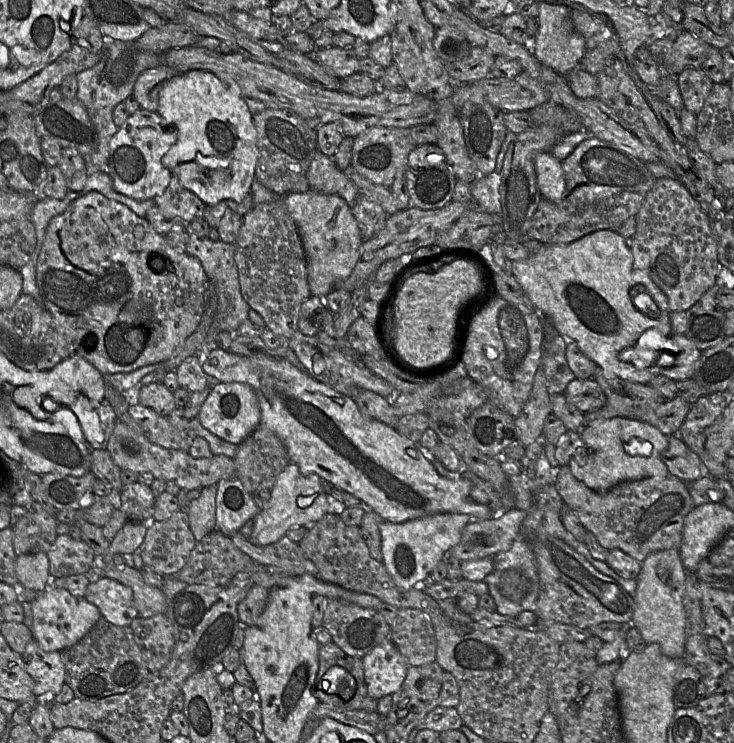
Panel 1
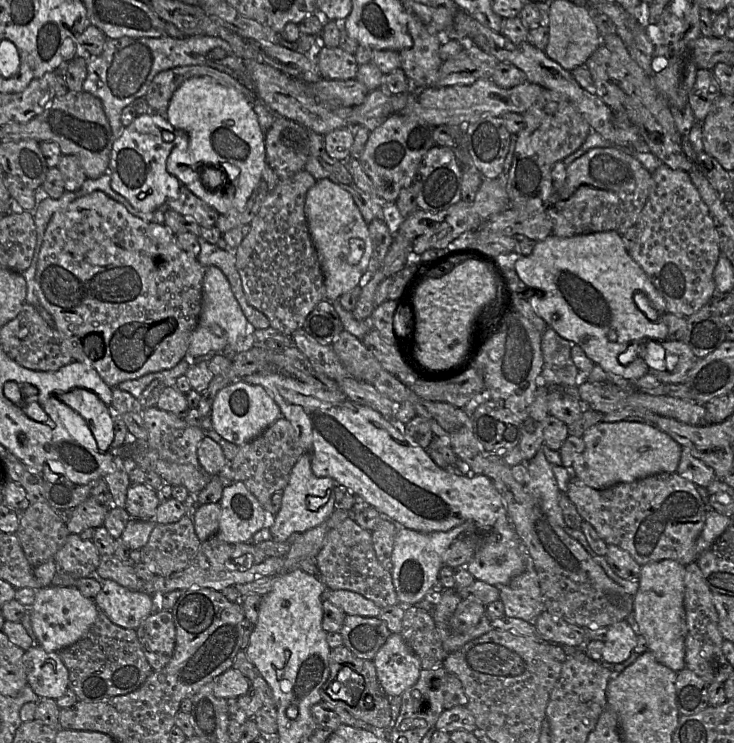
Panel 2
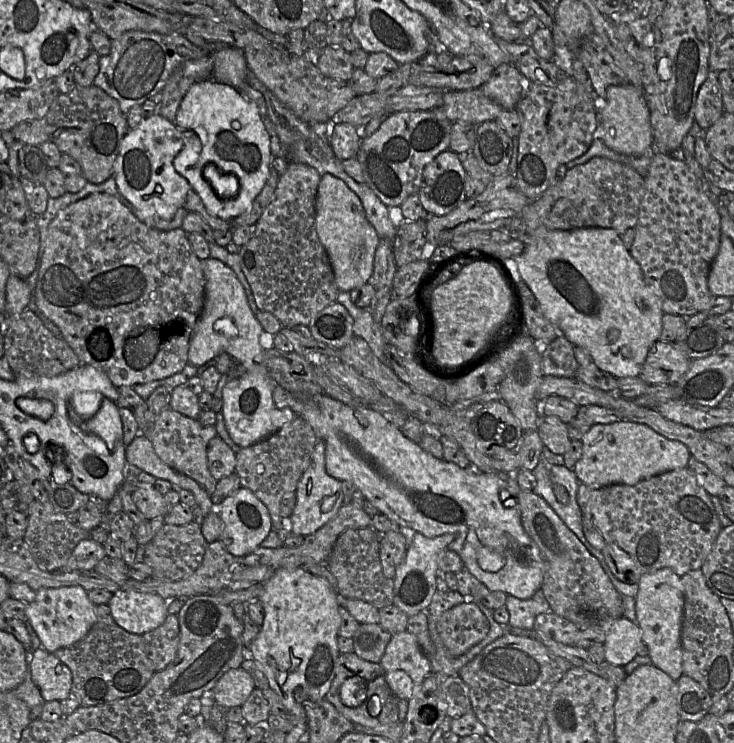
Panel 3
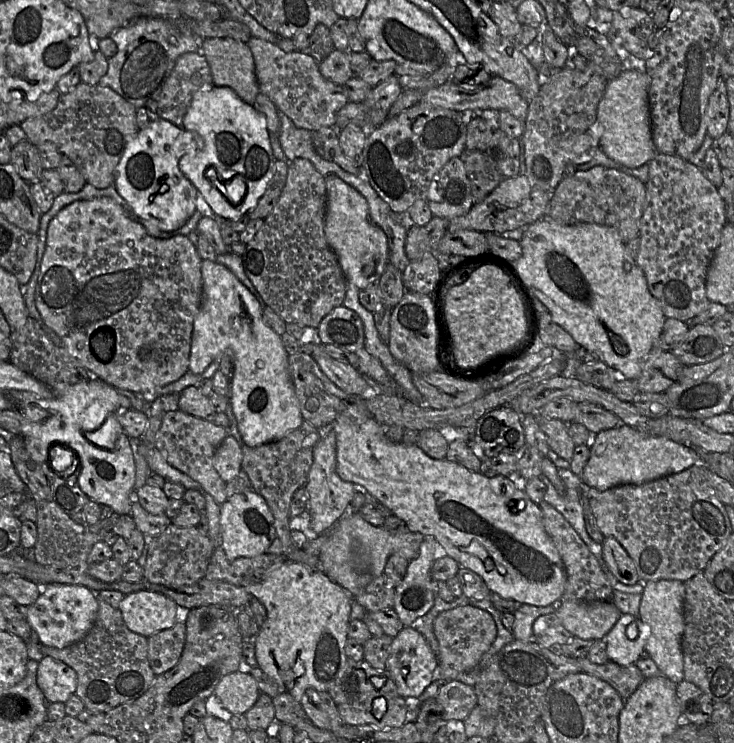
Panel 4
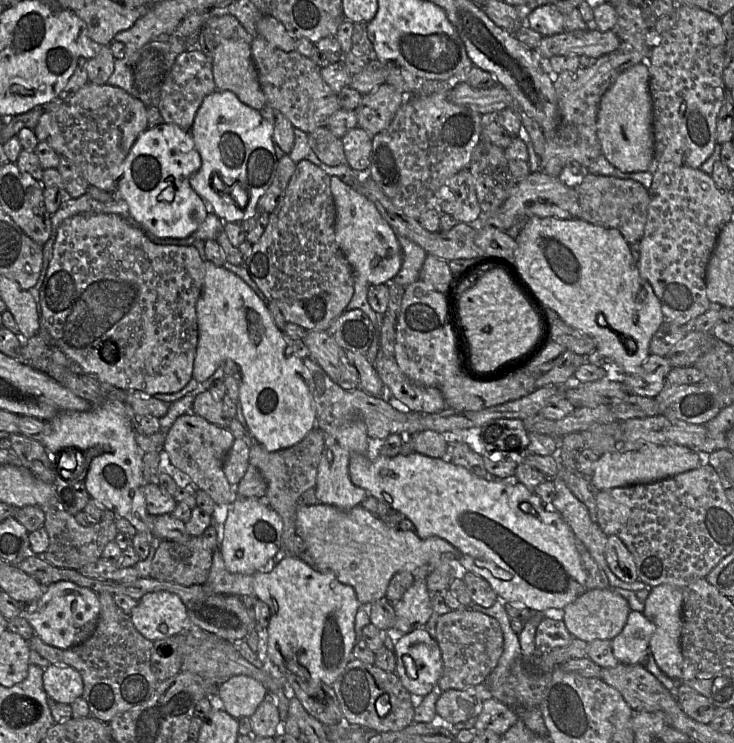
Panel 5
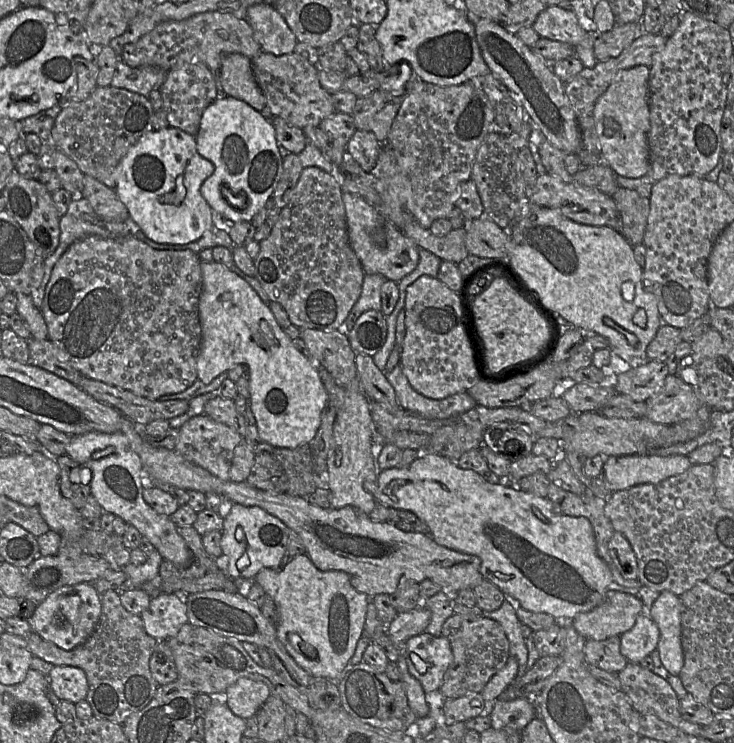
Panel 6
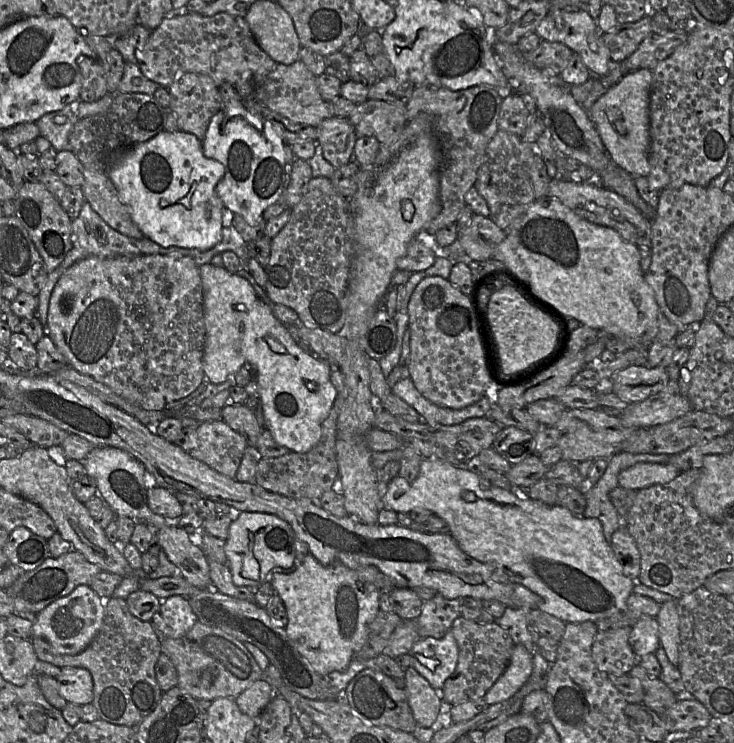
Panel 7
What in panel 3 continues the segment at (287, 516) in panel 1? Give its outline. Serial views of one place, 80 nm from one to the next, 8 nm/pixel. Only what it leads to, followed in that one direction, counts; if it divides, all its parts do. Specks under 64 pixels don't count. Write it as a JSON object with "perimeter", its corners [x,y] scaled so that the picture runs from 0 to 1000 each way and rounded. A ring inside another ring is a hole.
{"perimeter":[[[435,592],[402,659],[403,681],[396,692],[395,717],[417,723],[448,703],[467,681],[467,650],[450,641],[443,630],[443,595]]]}

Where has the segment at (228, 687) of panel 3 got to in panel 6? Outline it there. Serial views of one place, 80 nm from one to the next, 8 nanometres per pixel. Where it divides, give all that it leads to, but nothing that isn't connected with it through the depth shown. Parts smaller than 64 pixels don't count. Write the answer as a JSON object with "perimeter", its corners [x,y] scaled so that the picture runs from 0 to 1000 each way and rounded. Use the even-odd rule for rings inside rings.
{"perimeter":[[[327,913],[307,930],[307,948],[324,965],[347,965],[369,937],[362,921],[338,913]]]}

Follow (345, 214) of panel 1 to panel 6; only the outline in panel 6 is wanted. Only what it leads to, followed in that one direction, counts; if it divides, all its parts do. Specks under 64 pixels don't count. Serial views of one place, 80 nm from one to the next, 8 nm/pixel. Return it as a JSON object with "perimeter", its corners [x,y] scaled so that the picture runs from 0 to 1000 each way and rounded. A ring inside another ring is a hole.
{"perimeter":[[[467,257],[466,269],[470,277],[475,327],[497,369],[515,369],[526,377],[542,380],[567,361],[571,351],[571,332],[563,323],[527,297],[516,283],[493,265]]]}

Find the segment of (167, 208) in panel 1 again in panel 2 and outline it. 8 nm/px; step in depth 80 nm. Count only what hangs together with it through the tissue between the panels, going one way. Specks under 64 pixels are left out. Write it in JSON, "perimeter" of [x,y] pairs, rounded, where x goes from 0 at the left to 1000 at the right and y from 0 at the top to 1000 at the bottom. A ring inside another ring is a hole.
{"perimeter":[[[248,249],[240,265],[233,265],[226,277],[268,299],[274,306],[293,306],[298,288],[282,273]]]}

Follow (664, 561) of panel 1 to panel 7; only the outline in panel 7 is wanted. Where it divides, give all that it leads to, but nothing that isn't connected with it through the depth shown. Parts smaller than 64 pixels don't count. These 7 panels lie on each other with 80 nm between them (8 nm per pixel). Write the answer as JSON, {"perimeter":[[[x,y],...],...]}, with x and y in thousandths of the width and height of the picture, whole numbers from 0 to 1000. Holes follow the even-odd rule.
{"perimeter":[[[916,806],[901,813],[892,830],[898,841],[899,868],[906,875],[911,890],[924,896],[926,873],[925,829],[922,808]]]}

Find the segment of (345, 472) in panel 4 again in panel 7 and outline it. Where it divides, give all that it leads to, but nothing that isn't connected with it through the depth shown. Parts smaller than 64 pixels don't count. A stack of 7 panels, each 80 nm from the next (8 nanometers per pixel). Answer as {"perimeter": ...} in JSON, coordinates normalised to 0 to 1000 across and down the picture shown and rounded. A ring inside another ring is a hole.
{"perimeter":[[[575,618],[571,638],[564,646],[546,641],[535,643],[520,676],[525,684],[540,690],[557,690],[575,684],[589,688],[606,700],[612,717],[631,743],[669,763],[674,782],[715,789],[737,805],[732,820],[770,838],[813,837],[830,832],[850,821],[854,806],[862,799],[866,782],[849,773],[849,764],[823,721],[817,700],[785,694],[768,682],[744,680],[718,666],[702,664],[702,659],[661,657],[646,637],[602,618]]]}

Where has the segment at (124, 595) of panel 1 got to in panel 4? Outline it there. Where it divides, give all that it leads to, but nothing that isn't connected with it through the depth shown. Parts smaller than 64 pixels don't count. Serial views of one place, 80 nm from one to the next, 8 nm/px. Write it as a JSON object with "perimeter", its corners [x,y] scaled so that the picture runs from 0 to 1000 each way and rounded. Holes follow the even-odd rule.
{"perimeter":[[[187,795],[170,801],[162,821],[173,844],[204,857],[248,836],[245,817],[230,803],[211,795]]]}

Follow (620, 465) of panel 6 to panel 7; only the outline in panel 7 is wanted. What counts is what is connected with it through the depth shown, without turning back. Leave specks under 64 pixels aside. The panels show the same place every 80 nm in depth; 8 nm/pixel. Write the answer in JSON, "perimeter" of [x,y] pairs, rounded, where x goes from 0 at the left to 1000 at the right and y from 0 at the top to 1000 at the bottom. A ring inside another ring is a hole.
{"perimeter":[[[869,622],[845,635],[842,654],[856,659],[872,659],[907,651],[925,638],[925,633],[910,623]]]}

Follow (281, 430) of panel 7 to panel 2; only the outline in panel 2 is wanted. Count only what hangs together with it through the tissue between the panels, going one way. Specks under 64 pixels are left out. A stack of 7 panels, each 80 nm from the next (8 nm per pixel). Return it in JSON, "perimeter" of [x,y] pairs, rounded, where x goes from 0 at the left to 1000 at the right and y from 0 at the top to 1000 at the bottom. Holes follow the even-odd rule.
{"perimeter":[[[294,358],[281,359],[275,419],[259,454],[256,478],[249,485],[264,483],[287,474],[304,474],[308,468],[315,468],[320,474],[323,462],[327,462],[341,445],[341,436],[331,423],[305,367]],[[327,513],[309,518],[296,529],[285,561],[292,579],[302,590],[330,600],[351,588],[381,564],[384,557],[380,546],[357,520]]]}

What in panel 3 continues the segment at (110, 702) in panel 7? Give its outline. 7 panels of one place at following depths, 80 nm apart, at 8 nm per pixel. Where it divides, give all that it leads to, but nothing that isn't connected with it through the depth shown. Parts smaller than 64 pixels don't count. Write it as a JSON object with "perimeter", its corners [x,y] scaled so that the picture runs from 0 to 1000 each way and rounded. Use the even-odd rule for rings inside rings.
{"perimeter":[[[134,814],[131,830],[129,840],[110,863],[69,878],[97,902],[97,931],[113,950],[131,950],[181,937],[211,906],[199,882],[193,855],[165,845],[157,837],[147,814]]]}

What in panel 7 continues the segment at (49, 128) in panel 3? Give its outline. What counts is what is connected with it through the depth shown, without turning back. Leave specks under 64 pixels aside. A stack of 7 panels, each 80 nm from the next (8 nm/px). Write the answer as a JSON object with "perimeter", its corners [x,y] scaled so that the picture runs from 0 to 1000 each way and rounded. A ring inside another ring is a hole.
{"perimeter":[[[162,122],[150,127],[154,135],[149,148],[105,162],[94,183],[94,203],[102,207],[116,227],[146,231],[172,203],[223,176],[229,147],[223,147],[208,129]]]}

